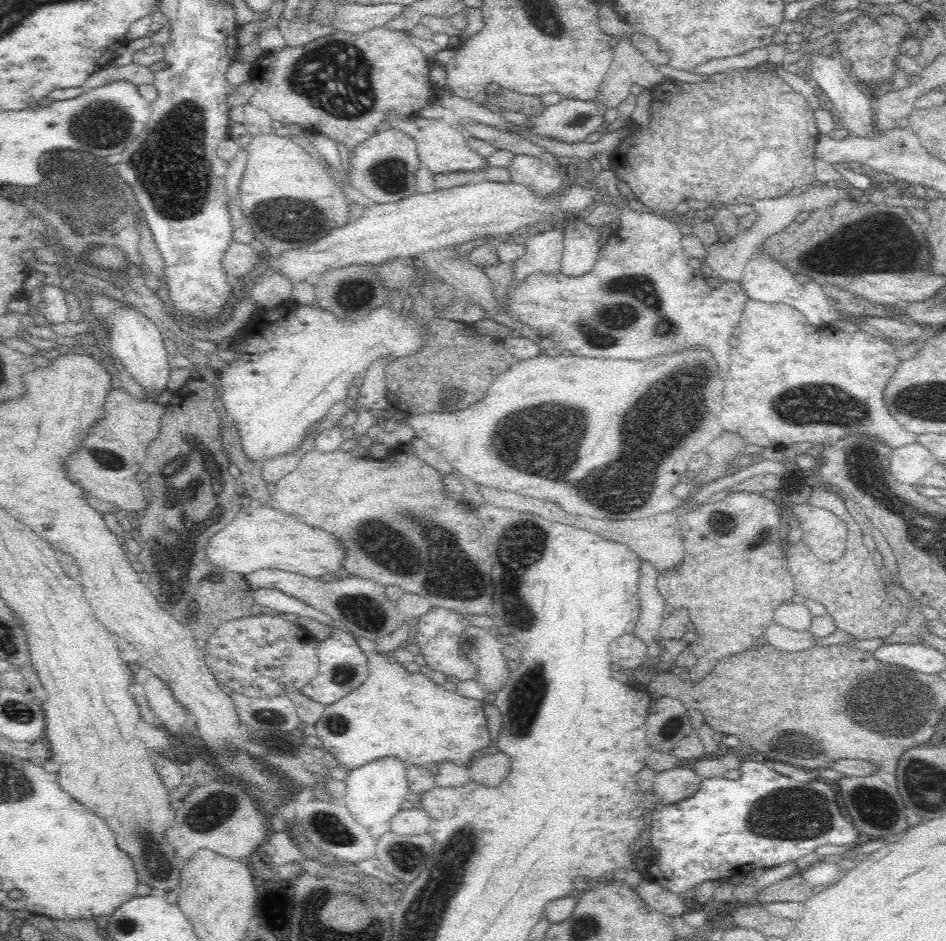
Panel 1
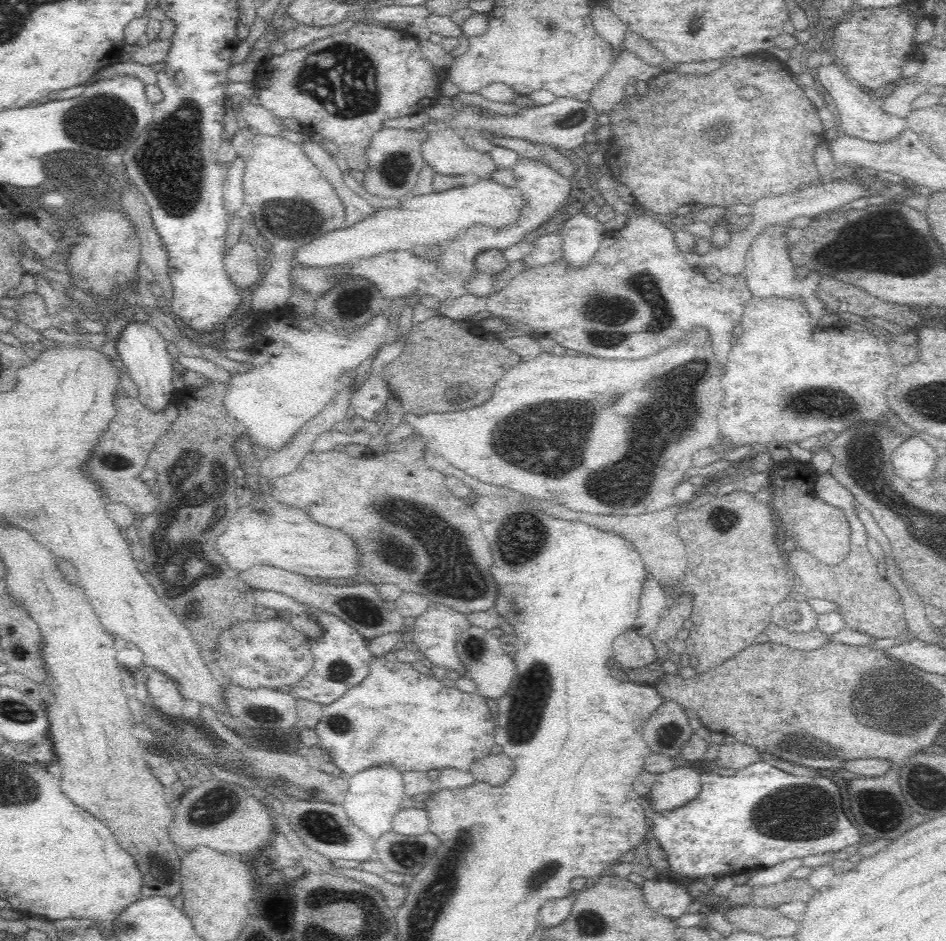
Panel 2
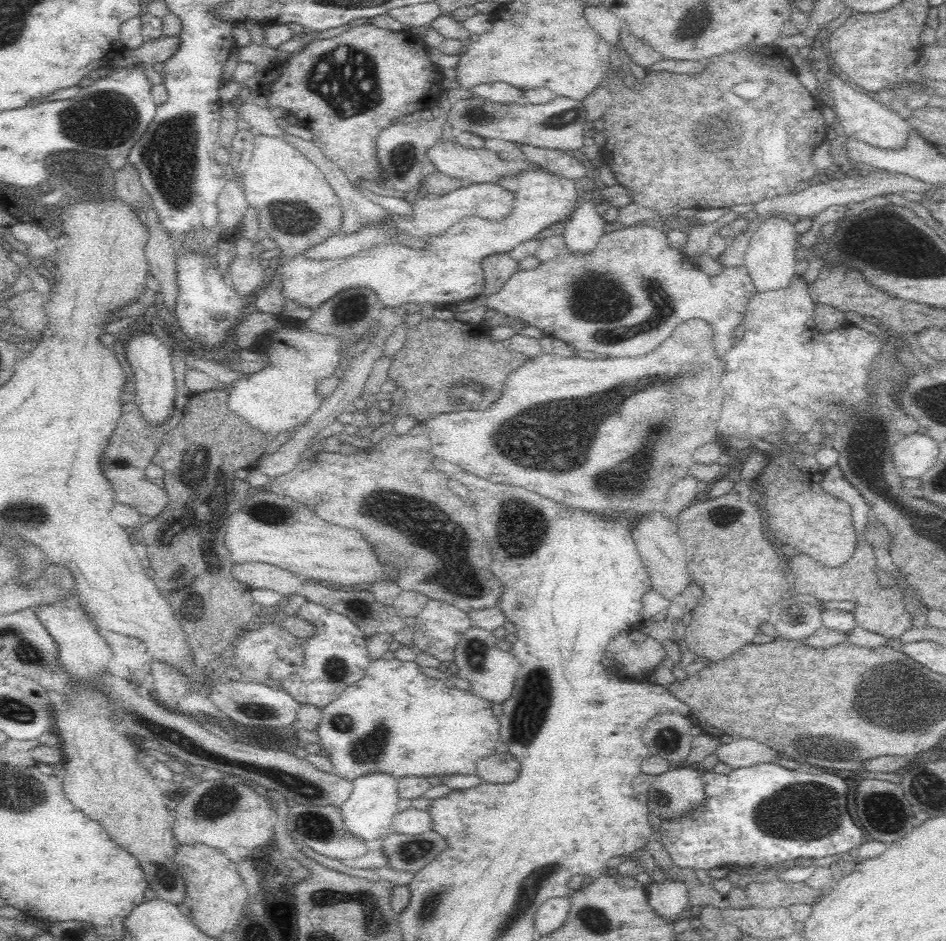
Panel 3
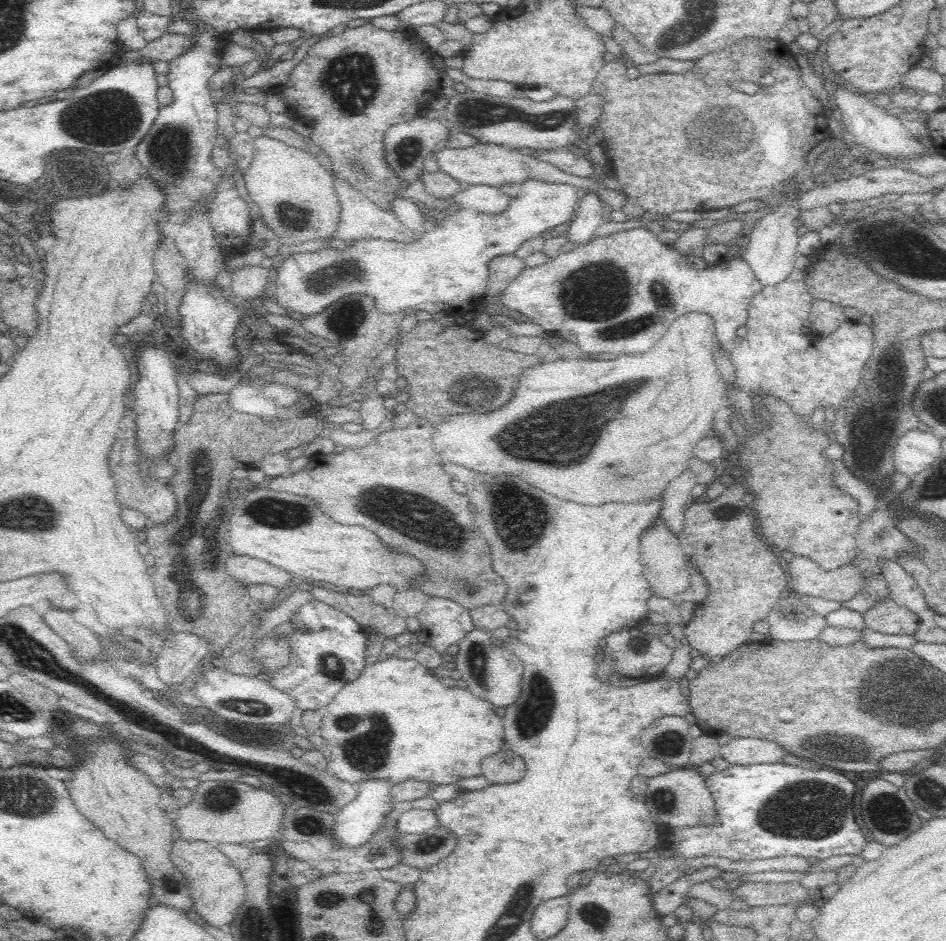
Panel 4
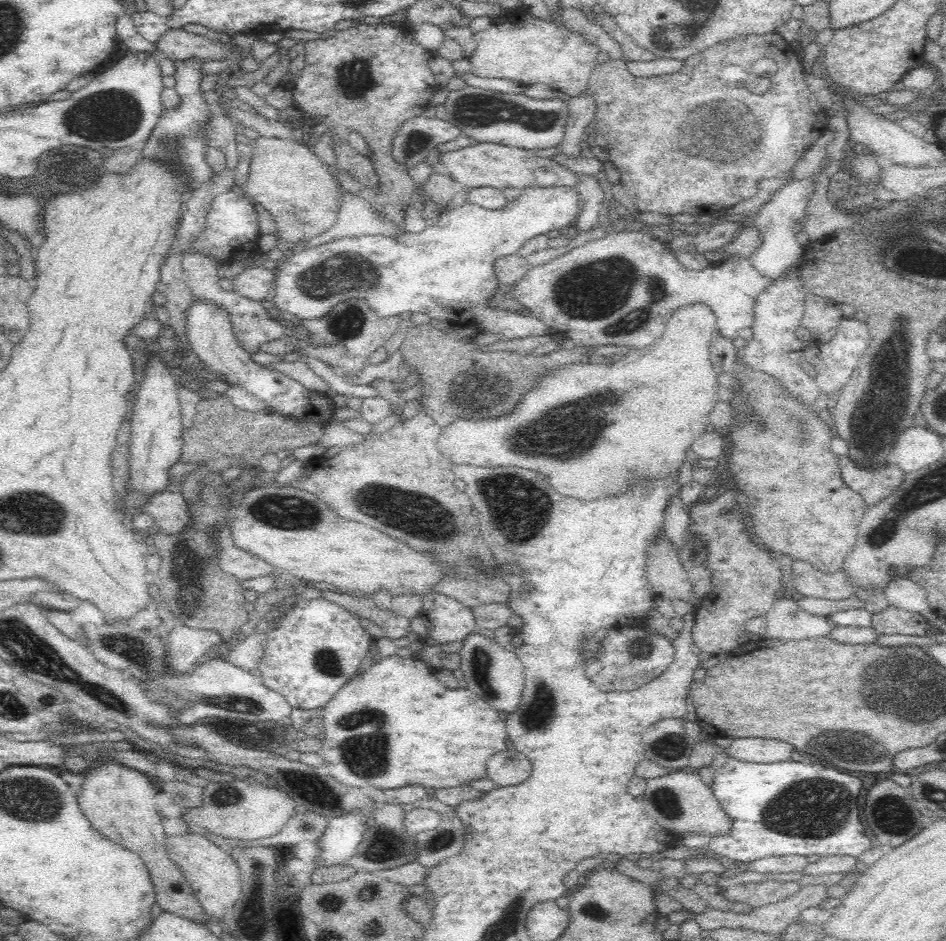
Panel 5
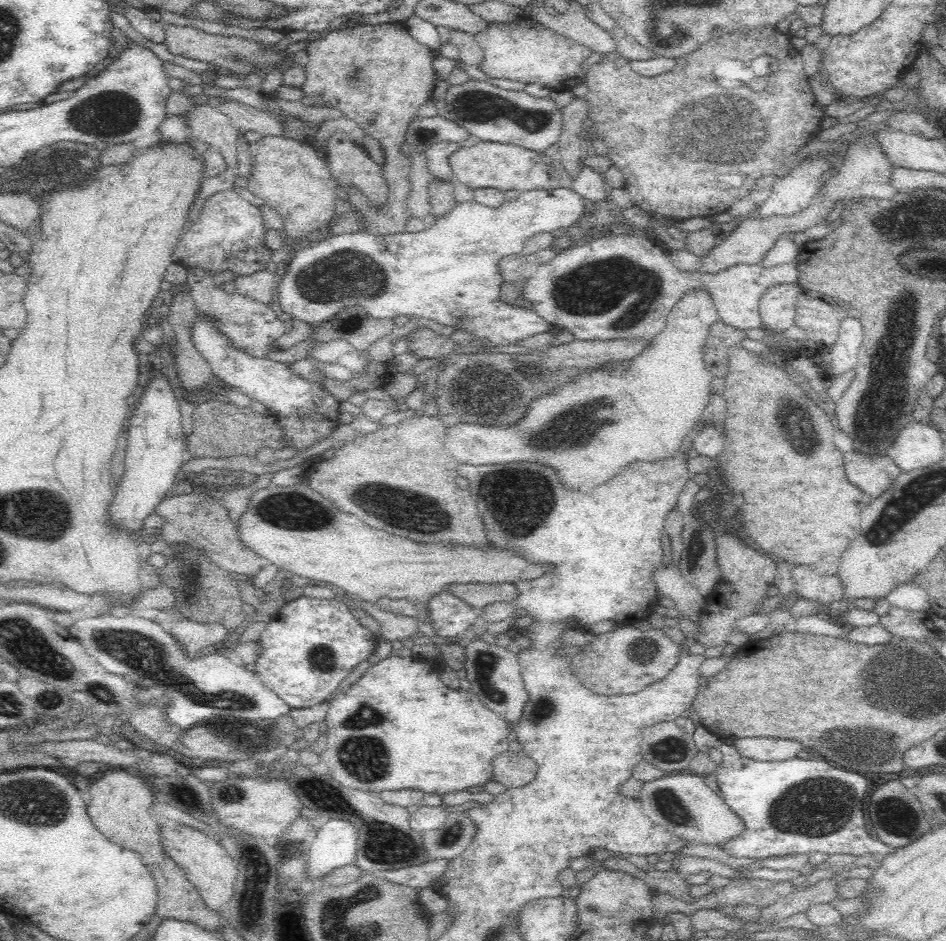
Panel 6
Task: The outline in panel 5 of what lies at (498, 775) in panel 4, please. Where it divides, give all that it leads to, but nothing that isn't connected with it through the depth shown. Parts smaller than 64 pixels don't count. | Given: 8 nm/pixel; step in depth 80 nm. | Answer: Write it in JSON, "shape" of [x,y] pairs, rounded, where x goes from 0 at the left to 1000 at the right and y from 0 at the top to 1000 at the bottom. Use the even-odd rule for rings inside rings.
{"shape":[[[533,796],[514,808],[515,827],[529,836],[550,834],[559,827],[560,809],[545,796]]]}

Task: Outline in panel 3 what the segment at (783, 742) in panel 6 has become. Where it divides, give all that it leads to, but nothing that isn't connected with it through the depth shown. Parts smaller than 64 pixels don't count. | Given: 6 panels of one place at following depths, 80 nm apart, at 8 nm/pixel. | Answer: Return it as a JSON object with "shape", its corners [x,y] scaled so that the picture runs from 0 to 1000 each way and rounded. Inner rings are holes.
{"shape":[[[789,784],[775,785],[768,790],[762,789],[756,801],[759,809],[772,813],[775,817],[808,810],[818,811],[822,806],[822,801],[816,797],[816,794]]]}

